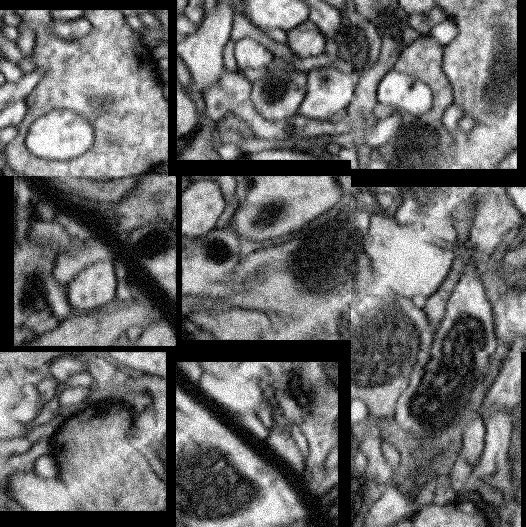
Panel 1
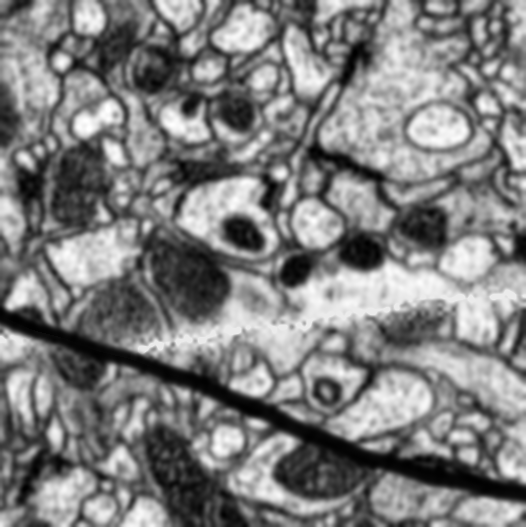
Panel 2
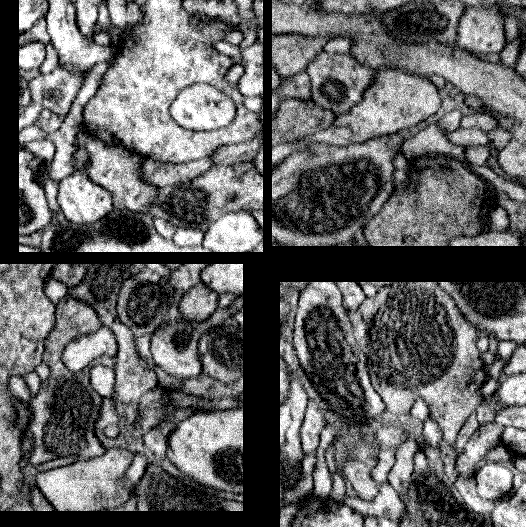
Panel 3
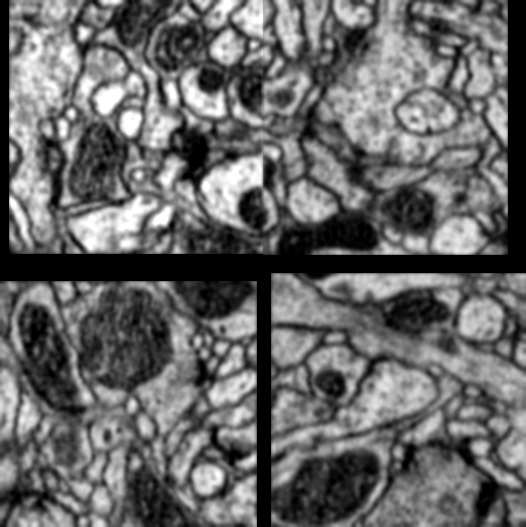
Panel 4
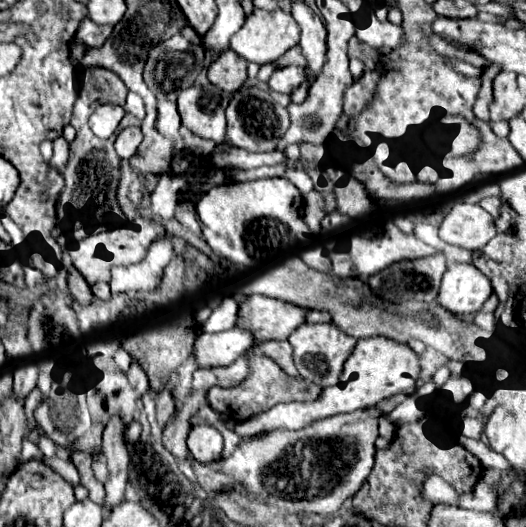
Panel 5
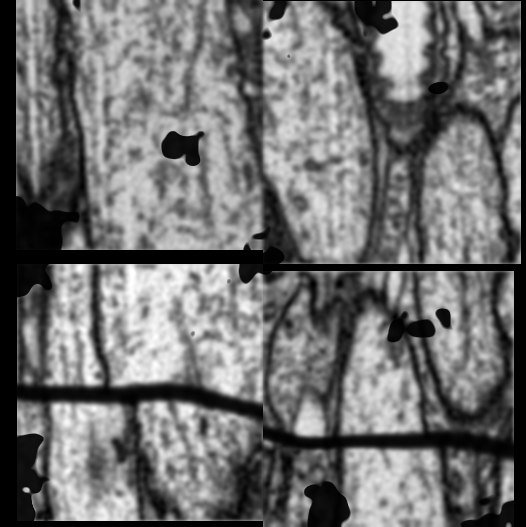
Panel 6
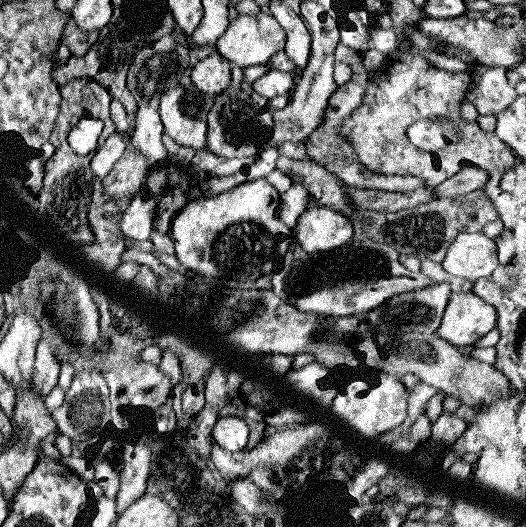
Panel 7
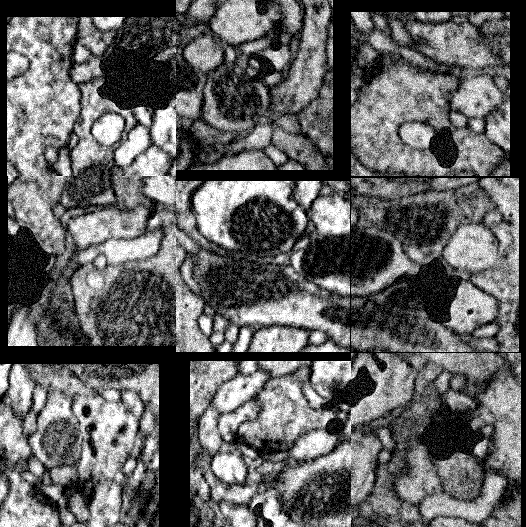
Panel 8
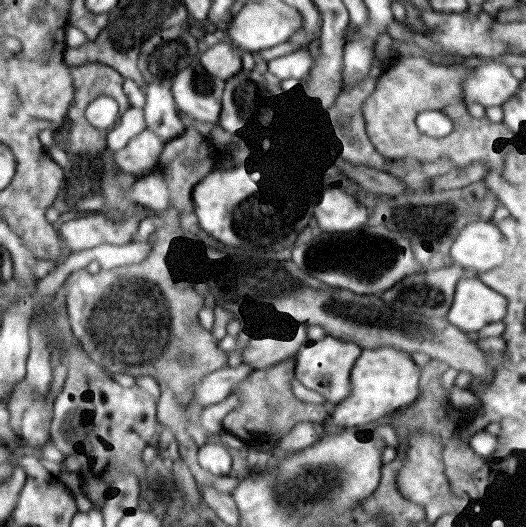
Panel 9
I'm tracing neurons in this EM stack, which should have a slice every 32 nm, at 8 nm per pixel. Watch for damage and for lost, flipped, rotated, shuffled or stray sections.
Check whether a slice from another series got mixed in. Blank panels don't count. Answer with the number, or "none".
6

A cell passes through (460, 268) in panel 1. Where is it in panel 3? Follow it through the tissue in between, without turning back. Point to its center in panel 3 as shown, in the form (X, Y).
(353, 297)

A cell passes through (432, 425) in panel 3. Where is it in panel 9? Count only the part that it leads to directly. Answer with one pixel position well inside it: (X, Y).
(149, 384)

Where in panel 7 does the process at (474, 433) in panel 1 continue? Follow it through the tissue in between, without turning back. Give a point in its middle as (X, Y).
(47, 374)

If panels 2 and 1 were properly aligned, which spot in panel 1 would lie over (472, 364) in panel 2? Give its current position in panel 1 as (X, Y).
(95, 325)

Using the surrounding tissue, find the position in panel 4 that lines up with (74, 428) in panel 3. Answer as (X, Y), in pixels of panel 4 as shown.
(103, 171)

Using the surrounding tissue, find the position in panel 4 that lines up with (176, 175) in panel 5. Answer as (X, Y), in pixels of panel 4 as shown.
(179, 154)

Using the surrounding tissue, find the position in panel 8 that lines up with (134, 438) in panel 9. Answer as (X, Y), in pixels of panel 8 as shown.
(117, 451)

